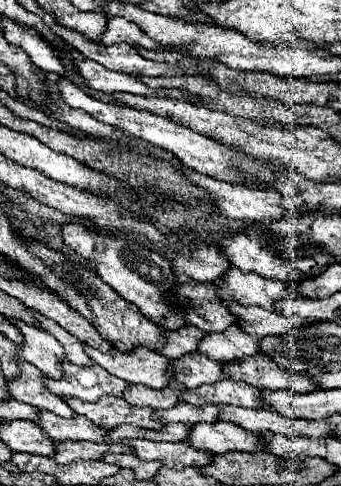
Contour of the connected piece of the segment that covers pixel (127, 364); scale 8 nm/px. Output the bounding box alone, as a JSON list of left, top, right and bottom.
[87,345,175,389]

